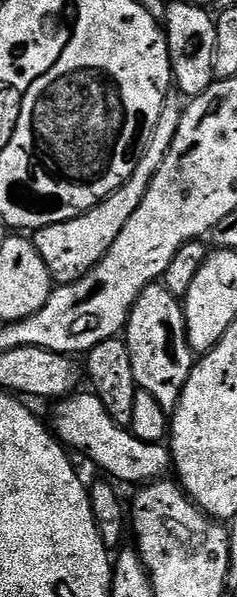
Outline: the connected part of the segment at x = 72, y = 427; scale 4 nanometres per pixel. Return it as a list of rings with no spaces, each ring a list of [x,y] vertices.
[[[75,392],[53,403],[54,422],[52,421],[52,429],[54,437],[57,438],[63,446],[70,450],[79,450],[82,453],[86,453],[91,463],[93,463],[95,467],[98,465],[99,468],[106,473],[103,475],[109,476],[118,484],[121,484],[121,482],[138,482],[137,484],[157,482],[165,479],[167,475],[171,473],[172,463],[170,461],[169,445],[161,442],[145,442],[144,440],[140,440],[130,429],[116,424],[116,420],[112,420],[112,416],[108,416],[108,411],[104,409],[104,404],[100,404],[100,400],[94,393],[82,393],[83,392]]]

